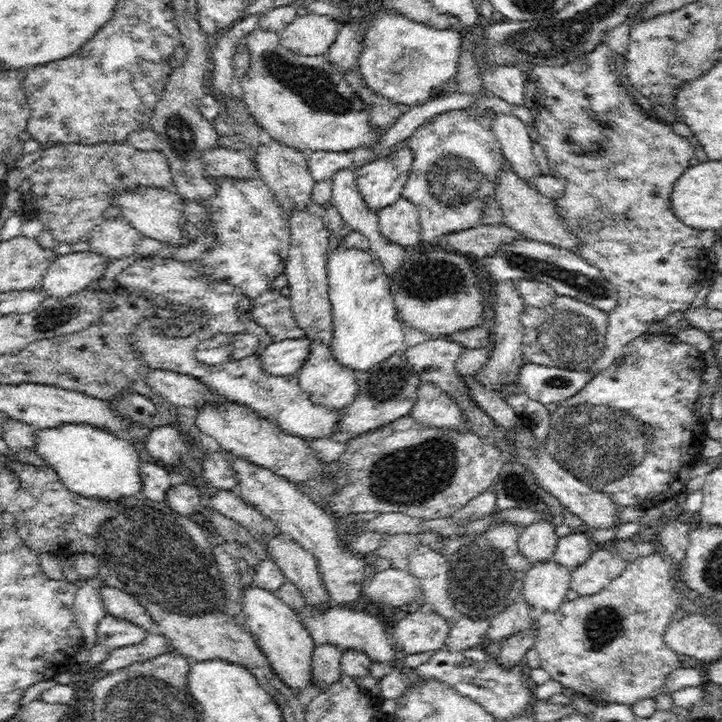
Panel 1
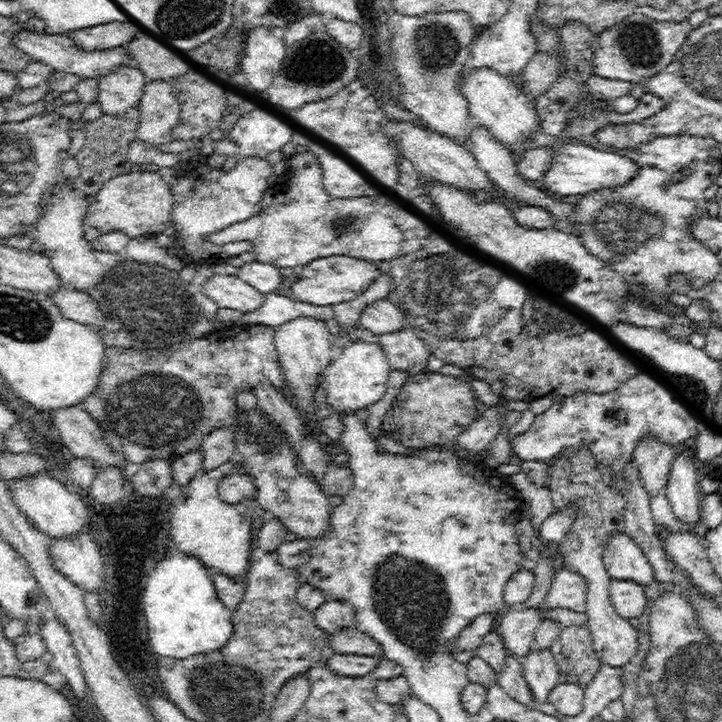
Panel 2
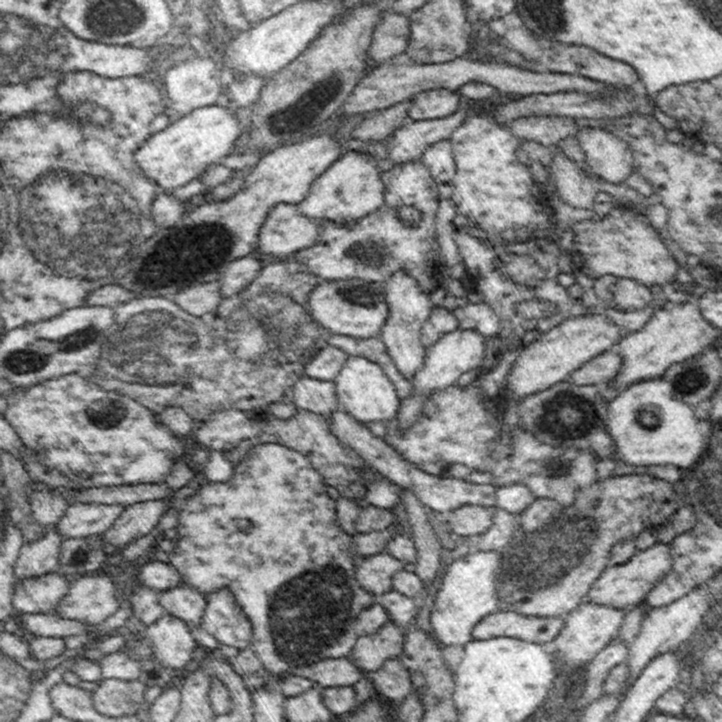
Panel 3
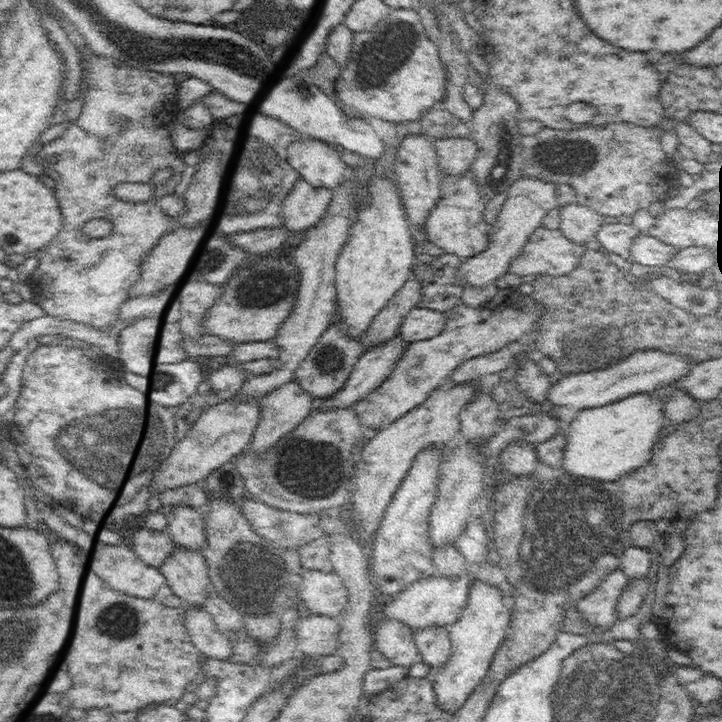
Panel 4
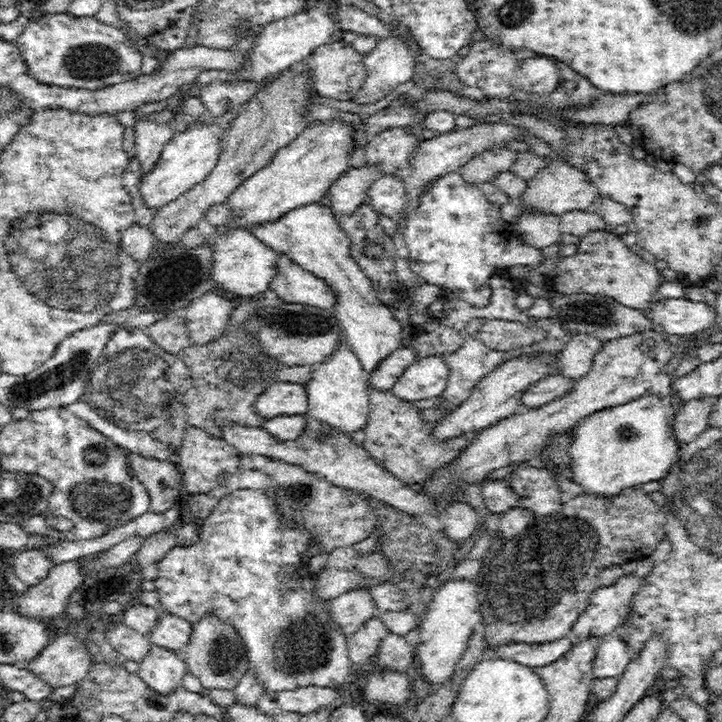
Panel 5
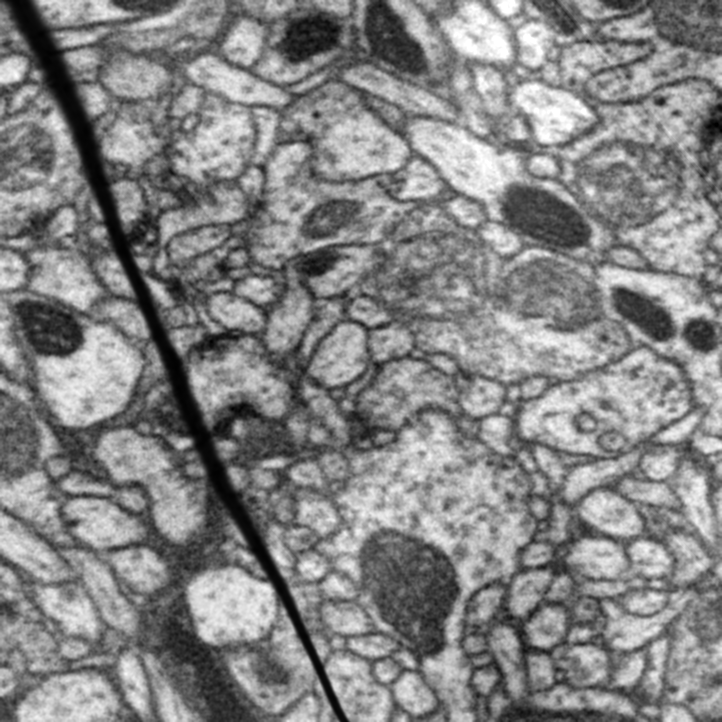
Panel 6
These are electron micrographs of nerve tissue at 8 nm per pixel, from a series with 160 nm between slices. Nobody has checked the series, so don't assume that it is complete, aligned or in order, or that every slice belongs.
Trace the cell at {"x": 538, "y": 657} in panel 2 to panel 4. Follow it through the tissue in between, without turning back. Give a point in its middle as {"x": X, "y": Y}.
{"x": 187, "y": 573}

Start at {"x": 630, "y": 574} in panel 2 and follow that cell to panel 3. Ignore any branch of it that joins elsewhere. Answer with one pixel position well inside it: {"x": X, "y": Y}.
{"x": 138, "y": 520}

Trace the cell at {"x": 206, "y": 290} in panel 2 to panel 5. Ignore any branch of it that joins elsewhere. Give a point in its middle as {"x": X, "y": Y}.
{"x": 427, "y": 377}

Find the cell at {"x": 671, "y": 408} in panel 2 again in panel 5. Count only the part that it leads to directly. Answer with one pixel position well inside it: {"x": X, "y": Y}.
{"x": 91, "y": 486}

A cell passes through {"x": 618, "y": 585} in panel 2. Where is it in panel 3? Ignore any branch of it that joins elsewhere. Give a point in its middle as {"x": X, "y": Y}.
{"x": 39, "y": 596}

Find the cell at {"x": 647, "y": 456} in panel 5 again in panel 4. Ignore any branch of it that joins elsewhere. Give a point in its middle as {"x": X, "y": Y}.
{"x": 604, "y": 443}

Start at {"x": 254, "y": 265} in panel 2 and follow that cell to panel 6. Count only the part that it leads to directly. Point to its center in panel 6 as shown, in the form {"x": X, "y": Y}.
{"x": 260, "y": 290}

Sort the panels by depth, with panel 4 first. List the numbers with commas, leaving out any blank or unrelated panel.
4, 1, 5, 3, 6, 2

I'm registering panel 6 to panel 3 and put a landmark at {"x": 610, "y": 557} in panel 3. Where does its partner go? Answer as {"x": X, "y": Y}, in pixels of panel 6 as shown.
{"x": 137, "y": 512}

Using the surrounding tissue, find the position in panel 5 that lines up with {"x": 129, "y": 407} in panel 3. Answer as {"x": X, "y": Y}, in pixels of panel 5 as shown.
{"x": 114, "y": 448}

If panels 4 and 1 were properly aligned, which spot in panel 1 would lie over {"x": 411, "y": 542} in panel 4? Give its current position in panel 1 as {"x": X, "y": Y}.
{"x": 318, "y": 561}

